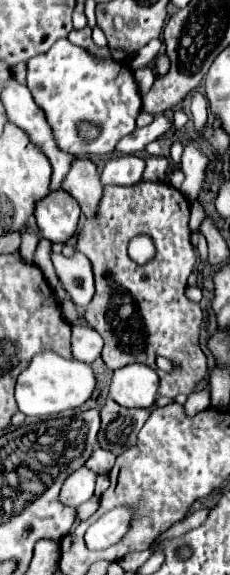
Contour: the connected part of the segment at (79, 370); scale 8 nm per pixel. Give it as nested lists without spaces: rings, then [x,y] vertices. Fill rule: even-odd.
[[[42,352],[32,358],[30,366],[18,376],[16,402],[20,412],[30,418],[50,418],[70,408],[80,408],[94,392],[96,376],[92,368],[78,360],[66,360],[54,352]]]

